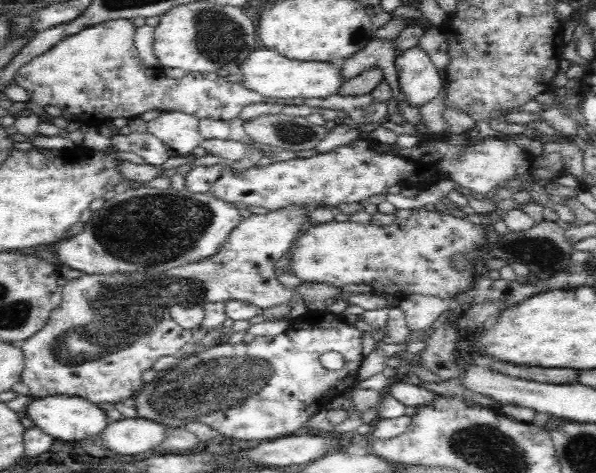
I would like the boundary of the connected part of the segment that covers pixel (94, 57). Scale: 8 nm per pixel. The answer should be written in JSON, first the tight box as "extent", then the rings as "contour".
{"extent":[16,18,387,128],"contour":[[[121,18],[119,20],[109,20],[101,22],[96,26],[91,26],[81,30],[57,42],[51,50],[29,62],[27,66],[19,68],[16,75],[16,84],[29,93],[29,101],[39,104],[39,106],[58,106],[65,112],[72,114],[75,121],[87,126],[99,128],[102,122],[111,121],[114,118],[125,117],[133,119],[149,112],[149,110],[163,110],[163,113],[181,111],[185,114],[195,115],[198,119],[212,118],[221,120],[231,120],[237,118],[243,107],[255,103],[279,103],[281,105],[308,105],[309,107],[319,107],[345,112],[351,122],[358,124],[370,124],[372,126],[387,119],[387,103],[373,99],[371,95],[361,96],[340,96],[333,95],[327,98],[314,99],[272,99],[250,90],[243,83],[229,82],[225,76],[219,76],[215,72],[211,74],[191,74],[186,73],[179,79],[166,78],[161,75],[160,68],[151,68],[143,63],[139,57],[137,49],[133,45],[133,34],[137,26]]]}

